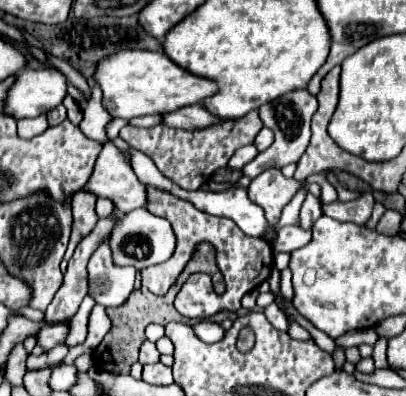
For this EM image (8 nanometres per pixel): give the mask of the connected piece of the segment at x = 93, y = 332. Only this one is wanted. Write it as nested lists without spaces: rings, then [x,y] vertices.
[[[96,305],[90,313],[90,323],[88,323],[88,337],[82,345],[70,349],[68,357],[64,359],[64,363],[72,363],[78,355],[82,353],[90,353],[90,347],[94,349],[106,335],[106,311],[102,305]]]

